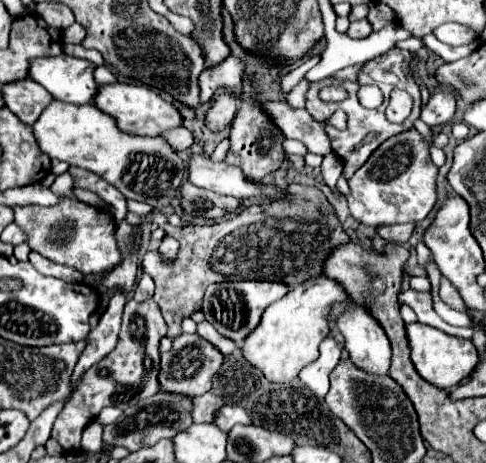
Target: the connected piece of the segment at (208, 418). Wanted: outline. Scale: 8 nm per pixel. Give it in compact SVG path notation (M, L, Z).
M206 392L198 398L194 398L192 420L194 422L214 422L214 416L222 404L224 404L224 400L220 396L214 396L212 392Z

